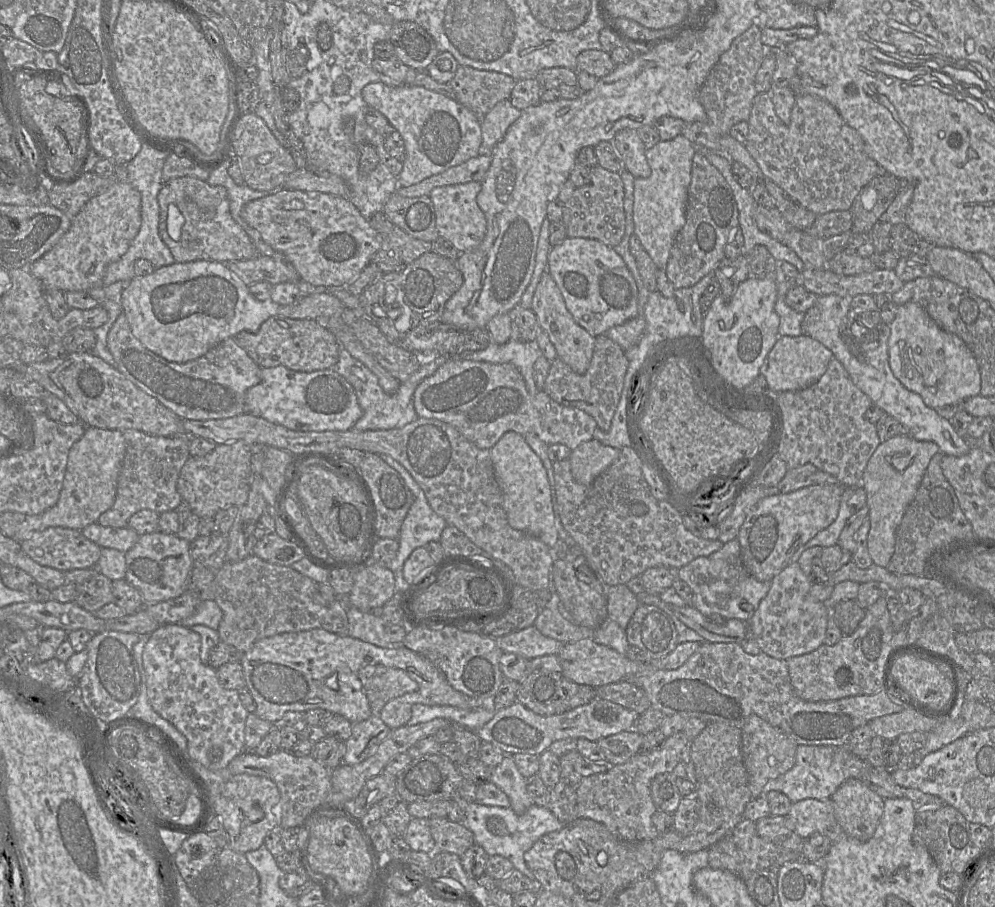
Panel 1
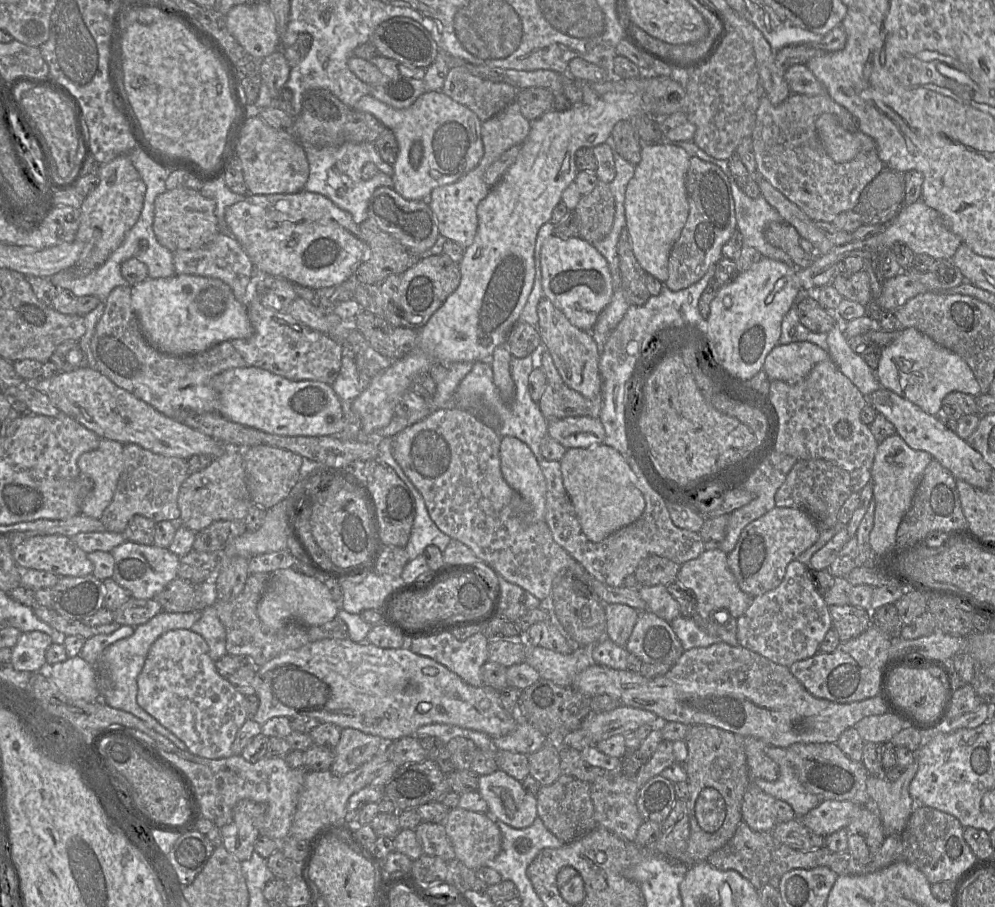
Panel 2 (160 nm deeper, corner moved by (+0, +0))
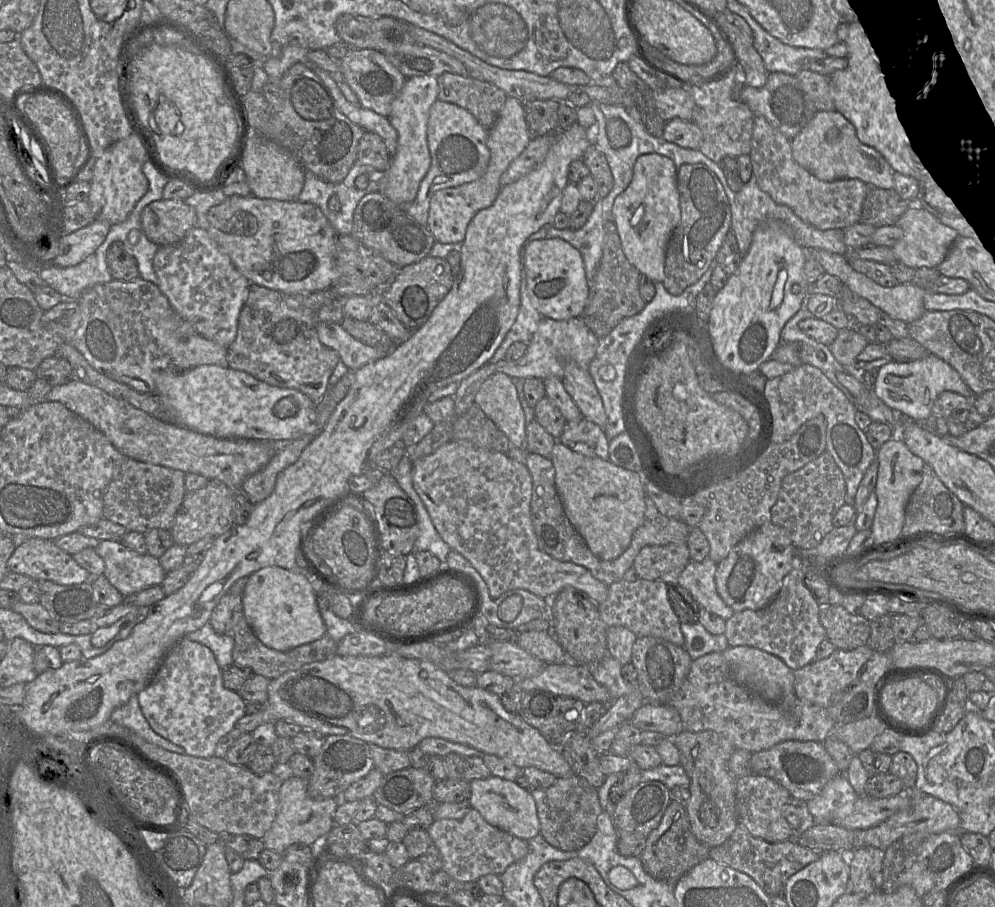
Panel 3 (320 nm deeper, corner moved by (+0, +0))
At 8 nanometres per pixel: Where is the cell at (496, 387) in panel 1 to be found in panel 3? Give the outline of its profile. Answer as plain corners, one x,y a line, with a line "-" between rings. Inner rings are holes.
584,417
578,422
567,422
558,441
584,456
609,459
604,428

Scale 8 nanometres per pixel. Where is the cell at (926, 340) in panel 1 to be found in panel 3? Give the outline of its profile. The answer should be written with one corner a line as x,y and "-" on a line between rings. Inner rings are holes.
931,353
919,360
891,361
883,365
879,369
874,386
875,395
887,406
902,417
916,422
925,422
932,415
935,401
945,391
956,392
970,400
975,397
960,374
947,362

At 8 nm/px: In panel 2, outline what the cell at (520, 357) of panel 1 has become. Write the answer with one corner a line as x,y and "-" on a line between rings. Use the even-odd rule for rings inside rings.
532,354
524,358
512,357
510,361
510,372
515,384
515,396
510,403
505,403
493,382
493,372
489,361
477,361
472,365
470,372
461,380
453,394
453,408
461,408
472,412
476,417
482,420
486,425
494,428
501,436
512,436
518,438
530,448
537,461
543,459
540,452
542,439
547,435
548,420
542,415
537,402
534,402
529,392
529,375
533,370

